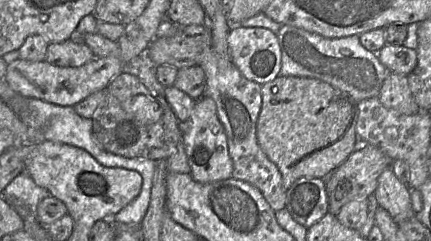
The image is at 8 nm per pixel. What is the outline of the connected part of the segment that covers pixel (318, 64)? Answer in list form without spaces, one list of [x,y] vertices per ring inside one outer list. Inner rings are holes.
[[[282,25],[276,35],[281,48],[280,75],[321,80],[346,94],[354,103],[378,97],[384,80],[391,73],[380,63],[376,53],[362,46],[357,35],[326,38],[290,25]]]

